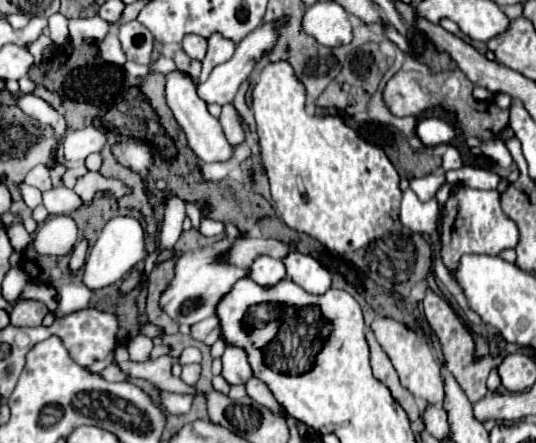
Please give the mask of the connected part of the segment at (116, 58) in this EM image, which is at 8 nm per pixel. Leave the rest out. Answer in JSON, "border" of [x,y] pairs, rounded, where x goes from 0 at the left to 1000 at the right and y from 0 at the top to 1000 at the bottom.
{"border":[[[205,70],[205,74],[194,84],[194,93],[185,93],[181,97],[181,108],[183,106],[185,124],[190,133],[198,133],[198,140],[222,149],[229,149],[235,142],[237,131],[231,120],[228,120],[220,79],[216,79],[213,70]]]}

